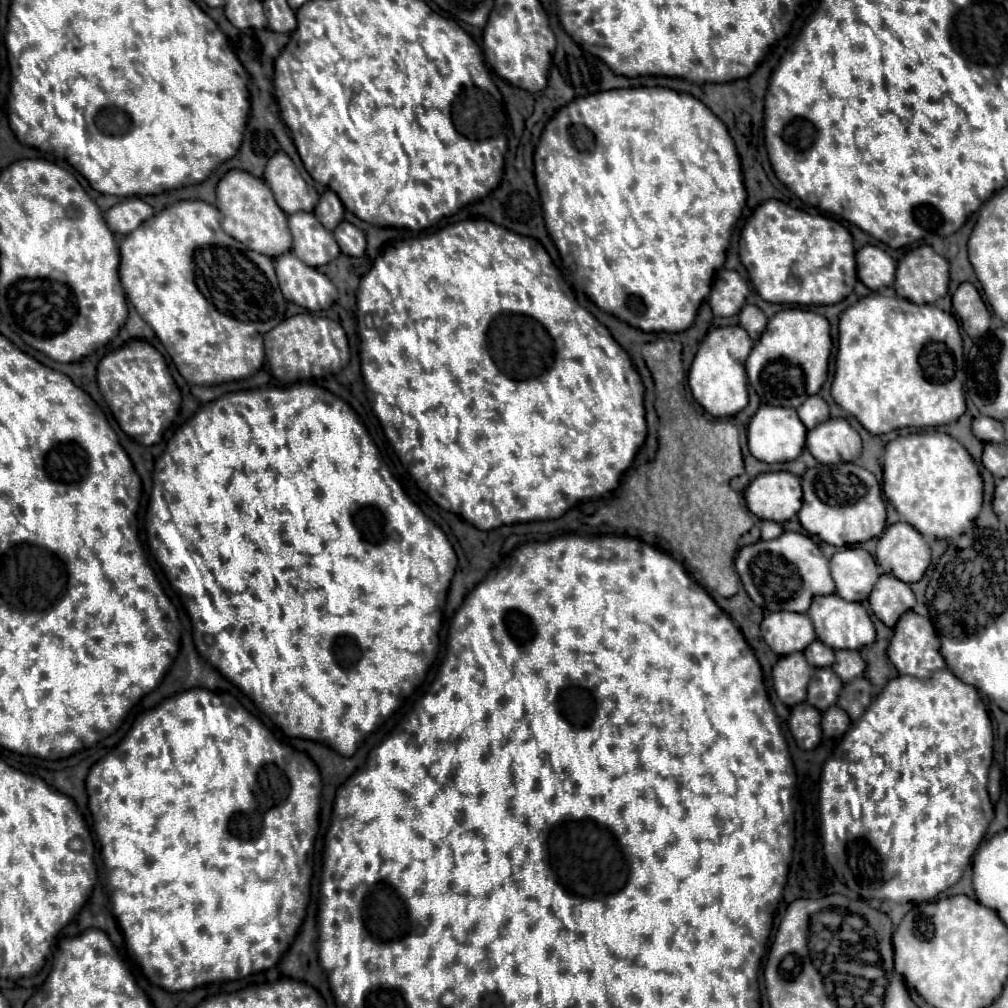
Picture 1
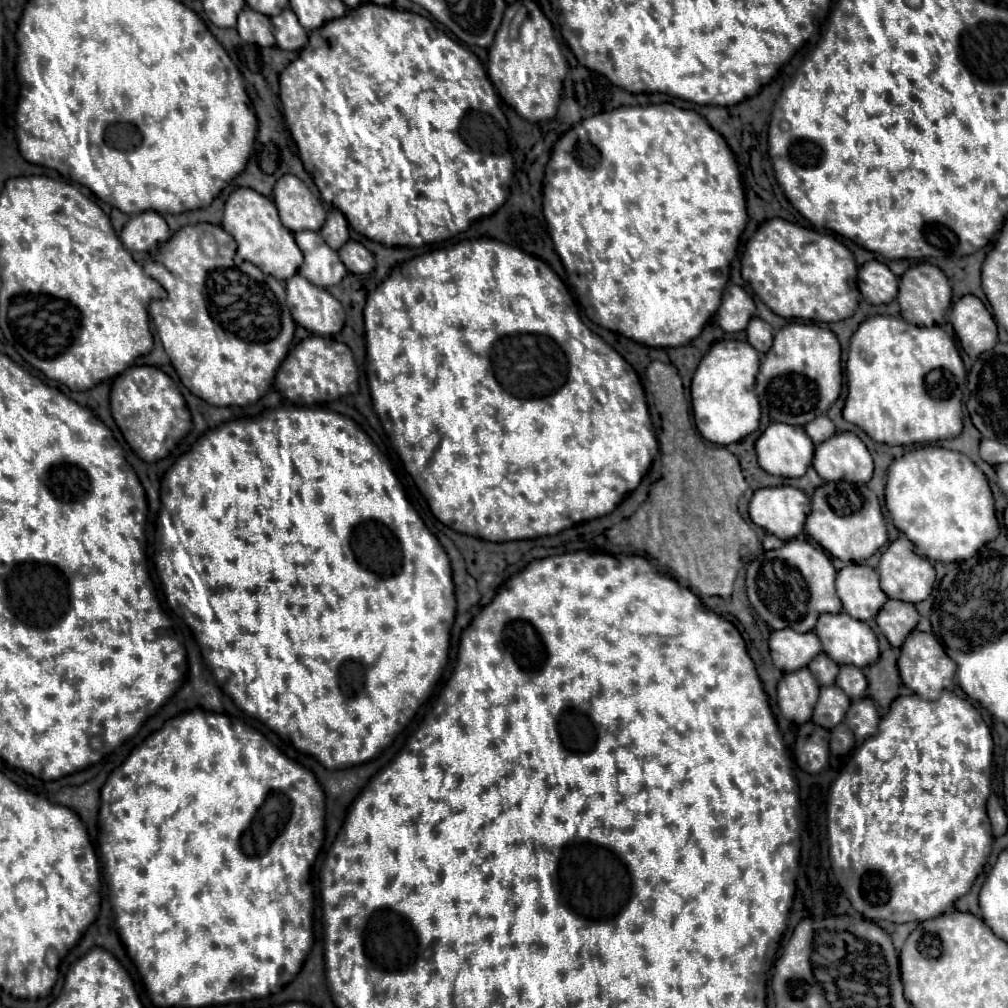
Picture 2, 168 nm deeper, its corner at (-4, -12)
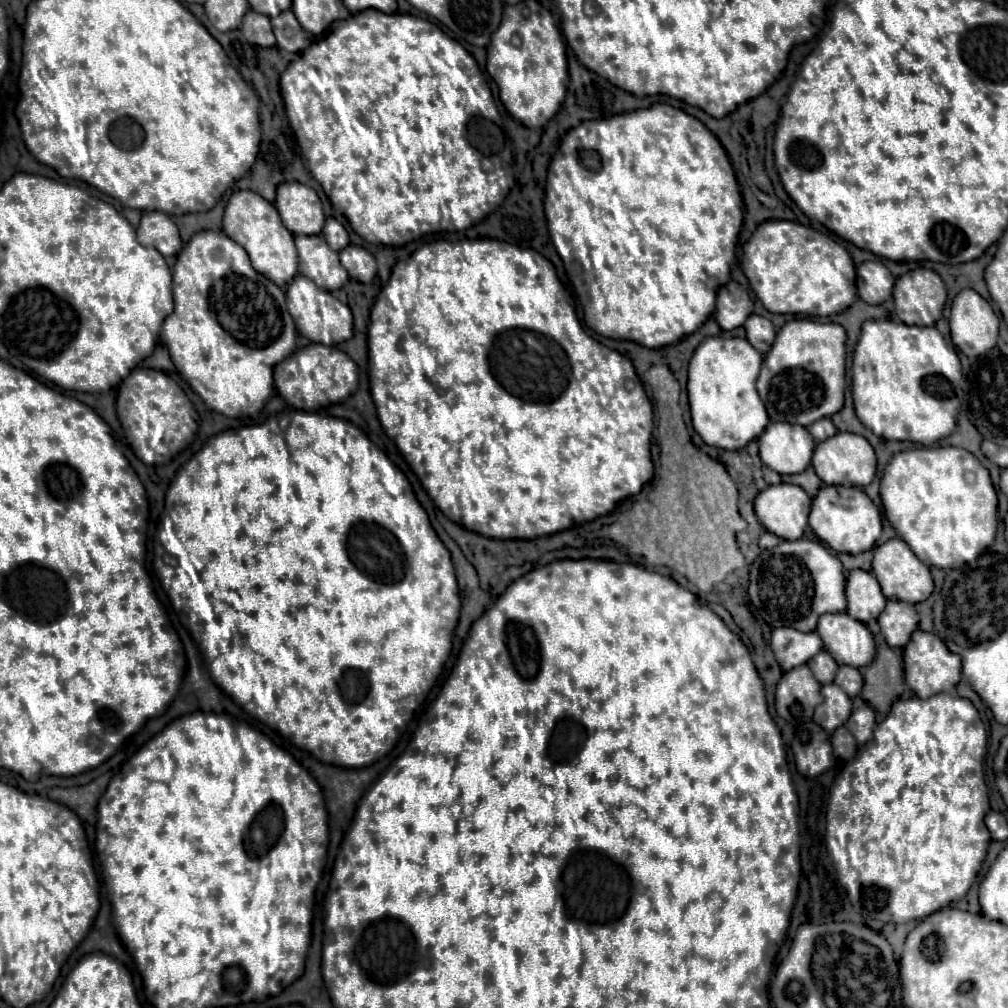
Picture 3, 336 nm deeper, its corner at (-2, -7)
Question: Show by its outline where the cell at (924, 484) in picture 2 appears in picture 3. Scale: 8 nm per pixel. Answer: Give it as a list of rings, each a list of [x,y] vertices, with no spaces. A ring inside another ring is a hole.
[[[915,446],[891,458],[881,480],[881,502],[889,524],[897,536],[913,548],[913,554],[925,564],[941,570],[961,568],[977,560],[995,540],[997,532],[997,494],[987,468],[967,450],[955,446]]]

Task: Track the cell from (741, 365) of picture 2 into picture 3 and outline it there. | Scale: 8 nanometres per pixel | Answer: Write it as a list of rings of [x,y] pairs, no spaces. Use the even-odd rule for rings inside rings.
[[[709,336],[697,346],[689,362],[687,394],[693,428],[705,444],[729,452],[741,450],[767,428],[769,416],[755,388],[761,364],[761,352],[743,338]]]

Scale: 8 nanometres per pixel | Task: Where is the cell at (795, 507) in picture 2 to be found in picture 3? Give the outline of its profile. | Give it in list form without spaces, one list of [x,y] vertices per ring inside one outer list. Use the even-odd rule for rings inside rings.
[[[777,484],[767,486],[755,498],[755,514],[759,522],[783,540],[797,540],[803,536],[811,498],[801,486]]]

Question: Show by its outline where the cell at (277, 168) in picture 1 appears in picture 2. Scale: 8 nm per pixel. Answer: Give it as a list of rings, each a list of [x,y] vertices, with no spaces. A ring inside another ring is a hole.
[[[283,175],[273,187],[273,201],[277,205],[283,225],[297,233],[303,229],[319,231],[325,221],[325,209],[309,187],[295,175]]]

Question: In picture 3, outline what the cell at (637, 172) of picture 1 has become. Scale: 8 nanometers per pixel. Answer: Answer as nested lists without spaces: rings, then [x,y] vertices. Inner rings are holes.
[[[655,104],[647,110],[635,110],[603,120],[583,122],[581,126],[573,128],[563,140],[571,142],[559,146],[549,166],[545,188],[545,216],[549,224],[551,242],[557,248],[565,264],[567,276],[575,286],[577,298],[583,306],[585,324],[601,336],[615,340],[631,340],[647,348],[663,348],[679,342],[683,336],[693,334],[713,314],[717,291],[730,280],[730,267],[736,259],[737,238],[743,225],[743,197],[729,158],[719,140],[697,118],[669,104]]]

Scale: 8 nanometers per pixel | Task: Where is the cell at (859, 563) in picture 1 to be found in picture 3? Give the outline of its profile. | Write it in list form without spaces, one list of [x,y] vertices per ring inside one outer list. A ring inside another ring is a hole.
[[[853,570],[847,574],[847,602],[847,614],[861,622],[875,620],[887,604],[877,578],[863,570]]]

